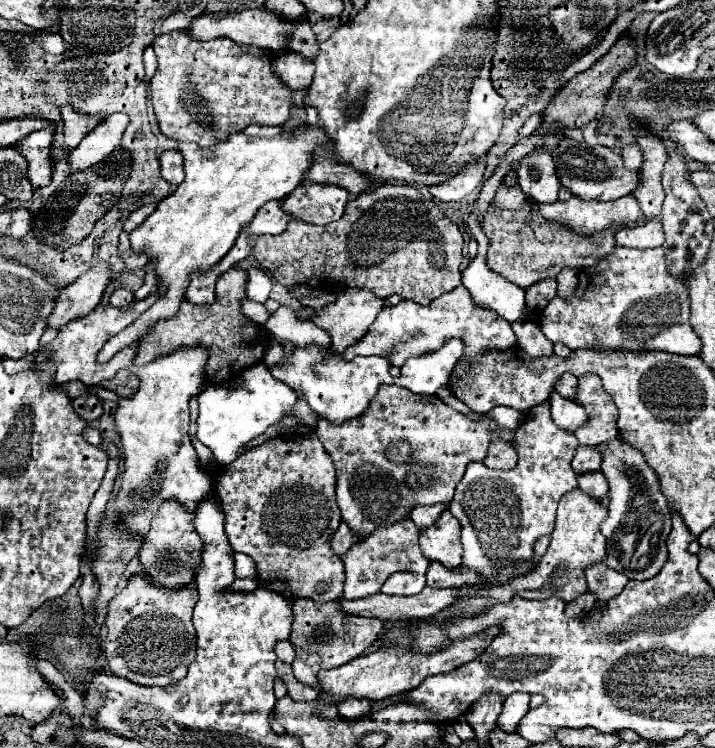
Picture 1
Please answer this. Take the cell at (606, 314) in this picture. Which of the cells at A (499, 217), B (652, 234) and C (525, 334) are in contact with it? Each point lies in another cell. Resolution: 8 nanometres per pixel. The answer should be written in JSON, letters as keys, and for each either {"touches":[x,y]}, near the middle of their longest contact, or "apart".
{"A":{"touches":[599,259]},"B":{"touches":[638,248]},"C":{"touches":[546,335]}}

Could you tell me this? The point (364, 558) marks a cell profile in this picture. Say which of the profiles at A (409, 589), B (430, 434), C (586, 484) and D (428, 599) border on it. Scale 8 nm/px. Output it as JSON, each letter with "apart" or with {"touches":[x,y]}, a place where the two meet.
{"A":{"touches":[400,572]},"B":{"touches":[384,527]},"C":"apart","D":{"touches":[360,597]}}

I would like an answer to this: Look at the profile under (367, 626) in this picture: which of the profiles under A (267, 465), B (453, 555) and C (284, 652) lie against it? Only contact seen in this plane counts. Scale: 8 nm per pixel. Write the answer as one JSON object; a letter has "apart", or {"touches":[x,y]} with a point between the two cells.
{"A":{"touches":[313,600]},"B":"apart","C":{"touches":[295,651]}}

